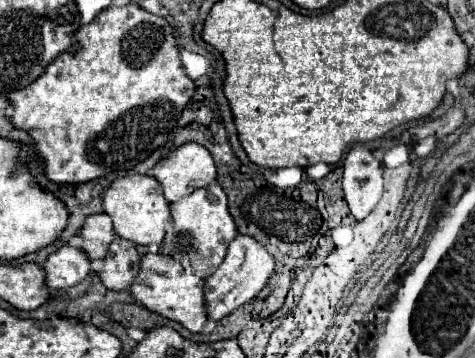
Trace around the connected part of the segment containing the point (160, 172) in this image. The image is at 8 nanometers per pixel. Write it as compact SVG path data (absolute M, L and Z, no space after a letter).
M188 142L160 160L150 174L162 184L166 200L176 202L190 196L194 190L216 182L218 170L212 154L204 146Z

